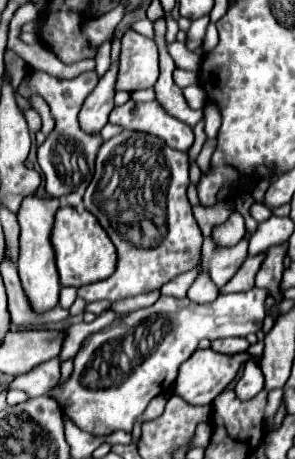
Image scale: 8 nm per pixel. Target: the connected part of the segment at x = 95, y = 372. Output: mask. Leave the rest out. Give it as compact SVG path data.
M260 288L222 294L210 304L160 296L154 306L122 314L104 330L90 334L76 354L70 380L62 388L54 388L54 396L78 428L88 434L102 436L116 430L130 432L148 402L172 388L178 368L194 354L202 338L216 340L258 332L266 316L266 298L268 292Z

